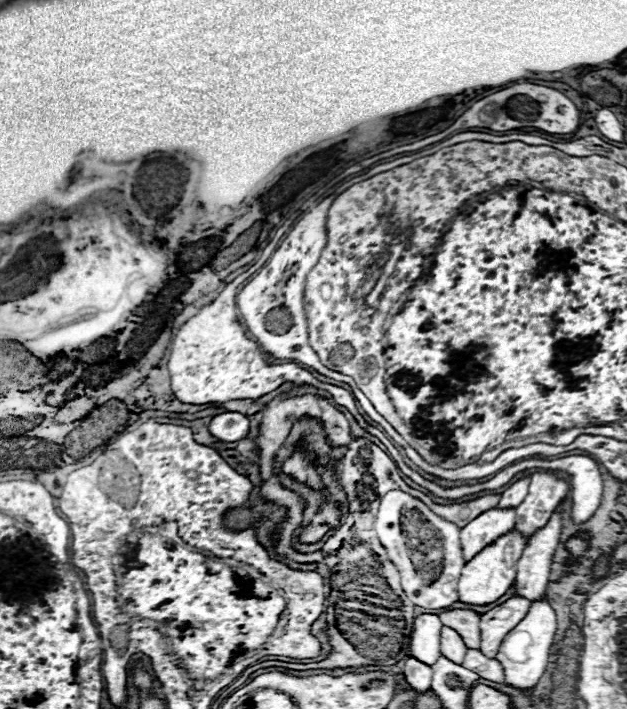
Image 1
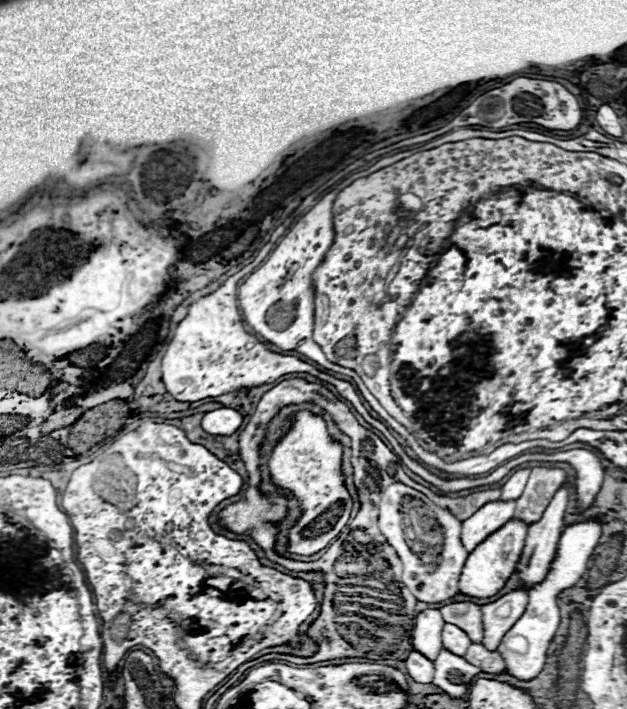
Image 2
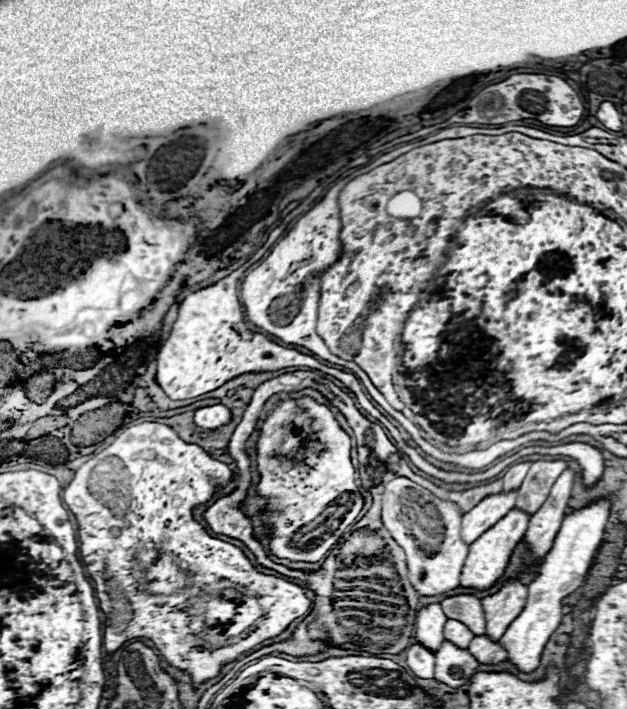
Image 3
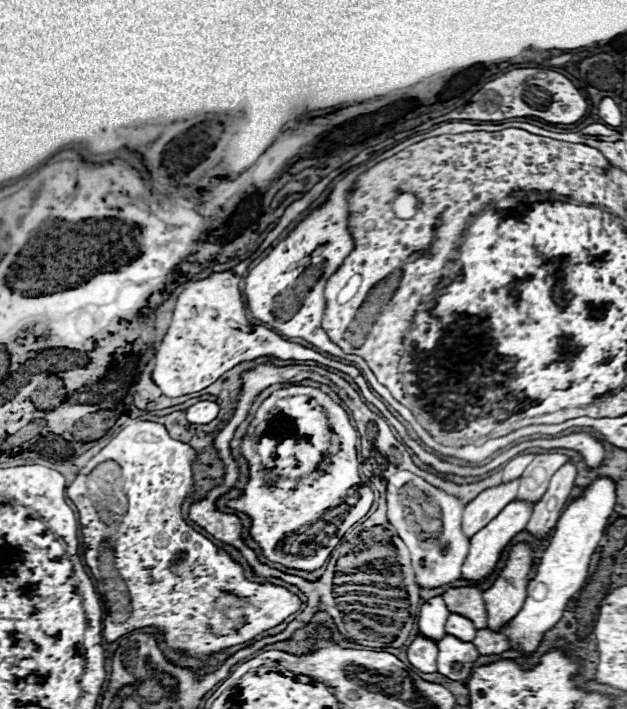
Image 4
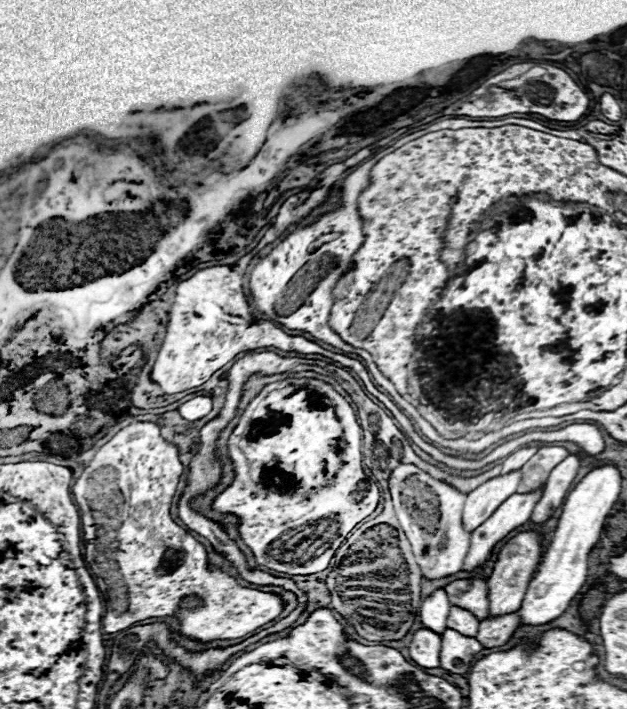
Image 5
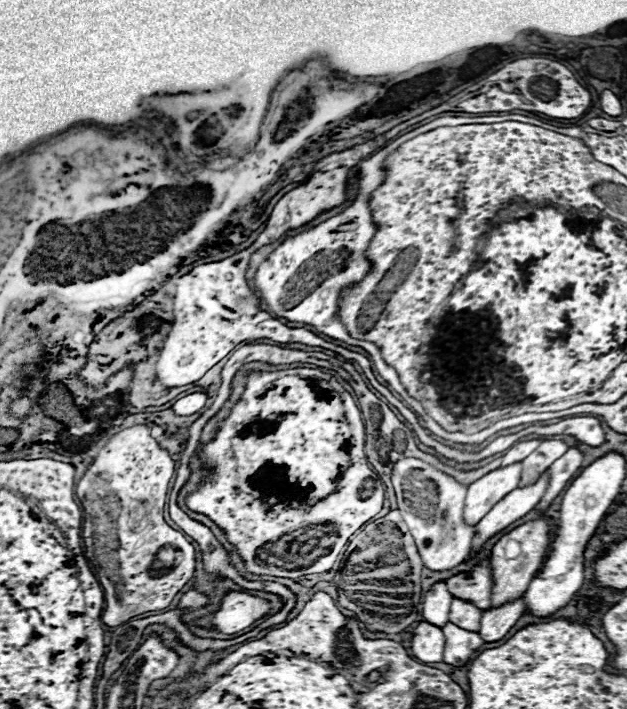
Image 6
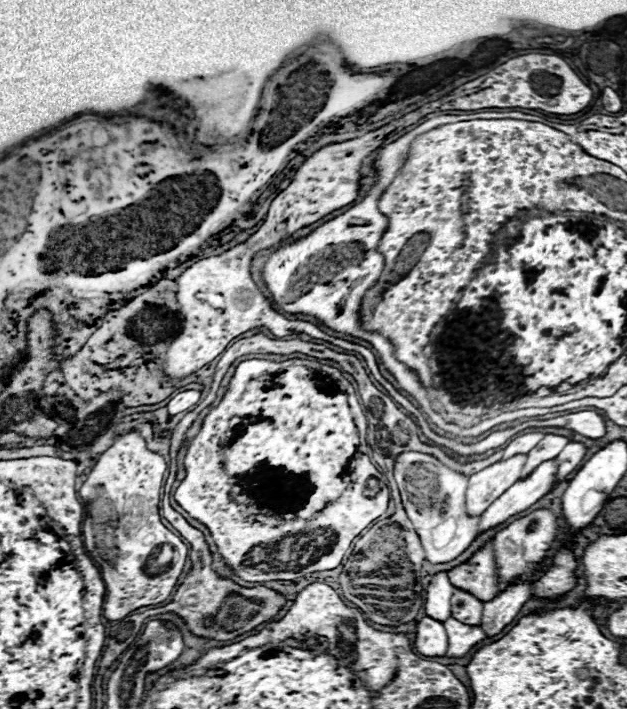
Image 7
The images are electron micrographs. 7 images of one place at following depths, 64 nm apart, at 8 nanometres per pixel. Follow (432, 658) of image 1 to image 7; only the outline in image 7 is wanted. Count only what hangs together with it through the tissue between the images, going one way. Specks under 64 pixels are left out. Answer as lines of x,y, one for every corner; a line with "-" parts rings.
436,572
426,588
426,616
432,616
440,622
450,618
450,598
452,598
454,586
448,580
448,572

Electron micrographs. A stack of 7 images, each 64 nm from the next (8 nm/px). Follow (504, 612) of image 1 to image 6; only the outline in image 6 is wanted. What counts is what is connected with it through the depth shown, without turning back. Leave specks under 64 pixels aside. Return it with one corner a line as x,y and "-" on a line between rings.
548,516
528,520
500,536
500,540
492,548
492,580
494,580
492,606
504,604
506,600
518,598
520,594
526,592
528,584
544,564
550,540
552,540
552,522

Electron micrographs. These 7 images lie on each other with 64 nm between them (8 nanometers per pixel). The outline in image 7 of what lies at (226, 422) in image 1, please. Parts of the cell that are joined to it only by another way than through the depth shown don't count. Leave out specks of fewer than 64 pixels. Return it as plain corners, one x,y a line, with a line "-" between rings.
184,390
184,392
174,392
170,398
168,398
168,414
180,414
180,412
186,412
188,408
192,408
194,404
198,404
200,400
200,392
198,390

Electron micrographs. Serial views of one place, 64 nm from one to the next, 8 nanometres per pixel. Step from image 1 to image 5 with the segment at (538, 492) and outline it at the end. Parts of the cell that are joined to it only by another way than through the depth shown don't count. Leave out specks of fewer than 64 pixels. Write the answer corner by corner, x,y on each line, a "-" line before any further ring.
558,444
540,446
538,452
522,466
522,480
518,484
518,492
530,492
534,488
544,486
550,470
568,456
568,450

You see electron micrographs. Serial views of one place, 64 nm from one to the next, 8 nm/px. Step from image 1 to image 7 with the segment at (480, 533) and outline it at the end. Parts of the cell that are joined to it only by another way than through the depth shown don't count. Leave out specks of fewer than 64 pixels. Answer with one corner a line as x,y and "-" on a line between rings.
518,454
508,460
498,460
472,474
466,488
466,512
470,516
482,514
506,488
510,488
522,476
524,462
526,454

